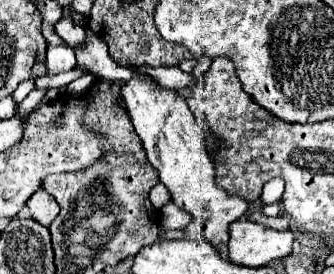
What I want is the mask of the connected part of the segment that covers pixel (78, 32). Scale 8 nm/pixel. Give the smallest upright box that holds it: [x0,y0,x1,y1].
[56,18,86,48]

